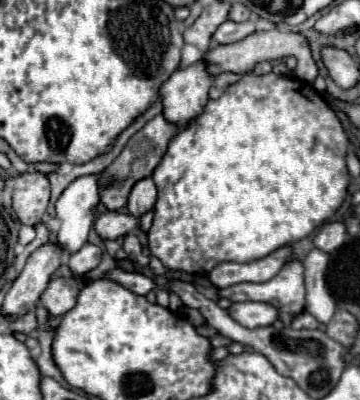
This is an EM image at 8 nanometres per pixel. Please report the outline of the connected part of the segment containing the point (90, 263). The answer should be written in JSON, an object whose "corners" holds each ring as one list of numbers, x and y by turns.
{"corners":[[85,244,81,250,73,252,67,266,71,268,73,274,85,274,93,270,101,260,101,248,95,244]]}

